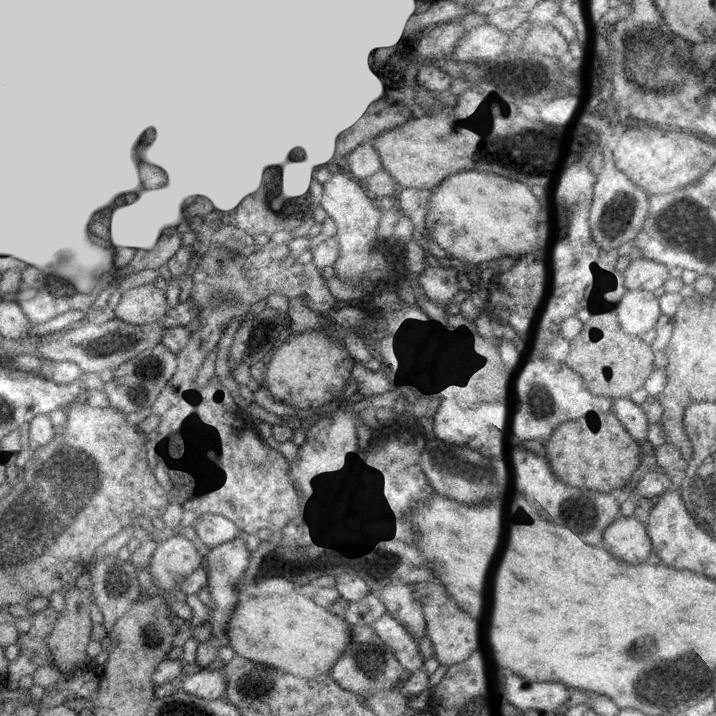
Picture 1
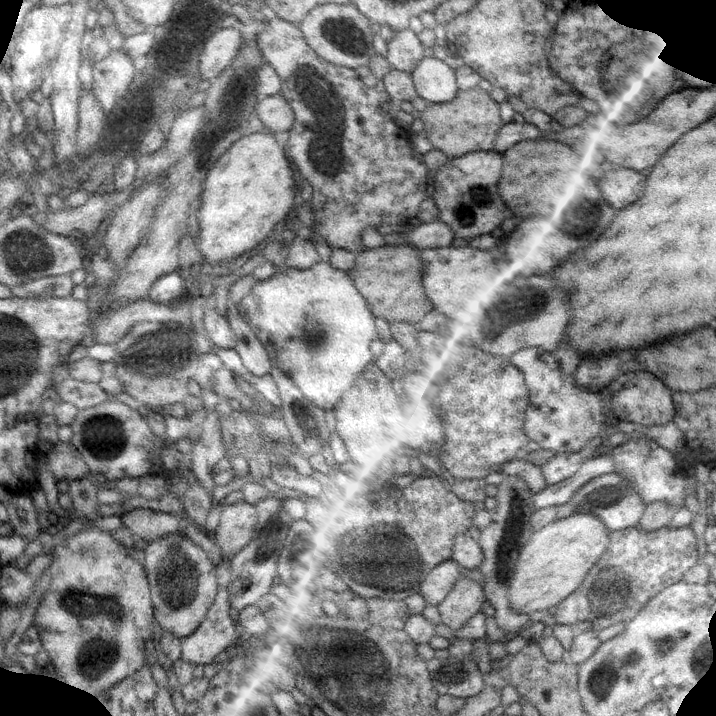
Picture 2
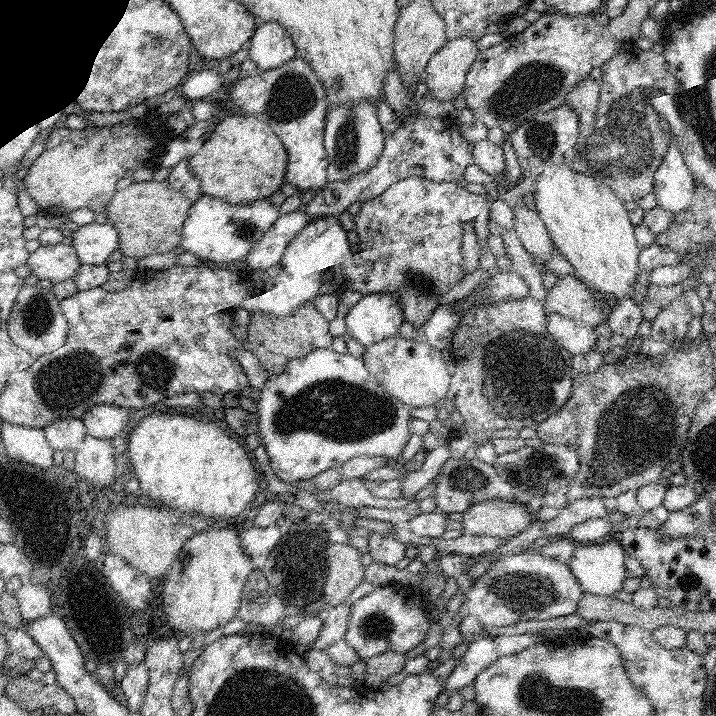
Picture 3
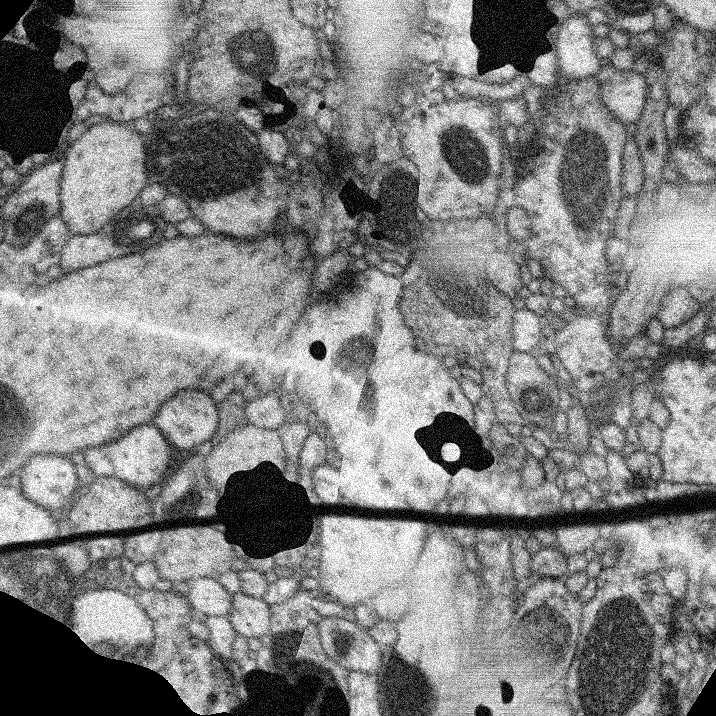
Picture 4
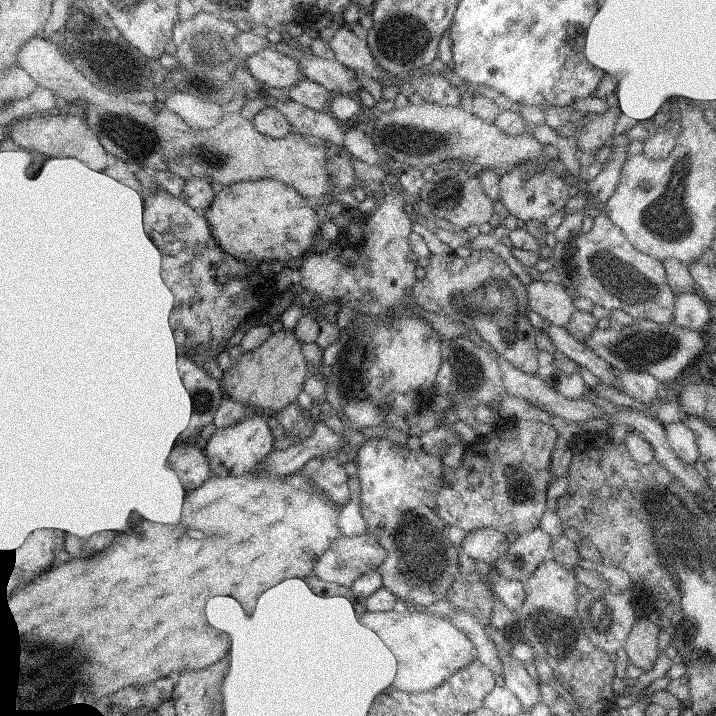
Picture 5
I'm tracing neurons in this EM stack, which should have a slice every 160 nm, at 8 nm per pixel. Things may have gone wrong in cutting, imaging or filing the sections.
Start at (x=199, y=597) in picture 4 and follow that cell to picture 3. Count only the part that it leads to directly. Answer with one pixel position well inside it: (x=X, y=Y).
(x=95, y=241)

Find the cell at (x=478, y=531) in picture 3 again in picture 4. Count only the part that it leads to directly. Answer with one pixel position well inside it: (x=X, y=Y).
(x=503, y=270)

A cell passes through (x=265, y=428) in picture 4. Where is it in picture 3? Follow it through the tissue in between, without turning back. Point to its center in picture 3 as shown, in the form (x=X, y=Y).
(x=273, y=339)

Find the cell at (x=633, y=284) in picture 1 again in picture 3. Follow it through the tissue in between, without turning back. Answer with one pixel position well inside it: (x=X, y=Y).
(x=56, y=262)

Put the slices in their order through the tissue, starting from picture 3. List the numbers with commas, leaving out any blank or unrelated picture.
3, 2, 1, 5, 4

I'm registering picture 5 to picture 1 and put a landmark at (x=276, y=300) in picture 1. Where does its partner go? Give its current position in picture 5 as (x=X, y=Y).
(x=441, y=303)

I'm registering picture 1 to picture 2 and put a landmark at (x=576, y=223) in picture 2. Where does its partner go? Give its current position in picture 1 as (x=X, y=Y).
(x=570, y=516)

